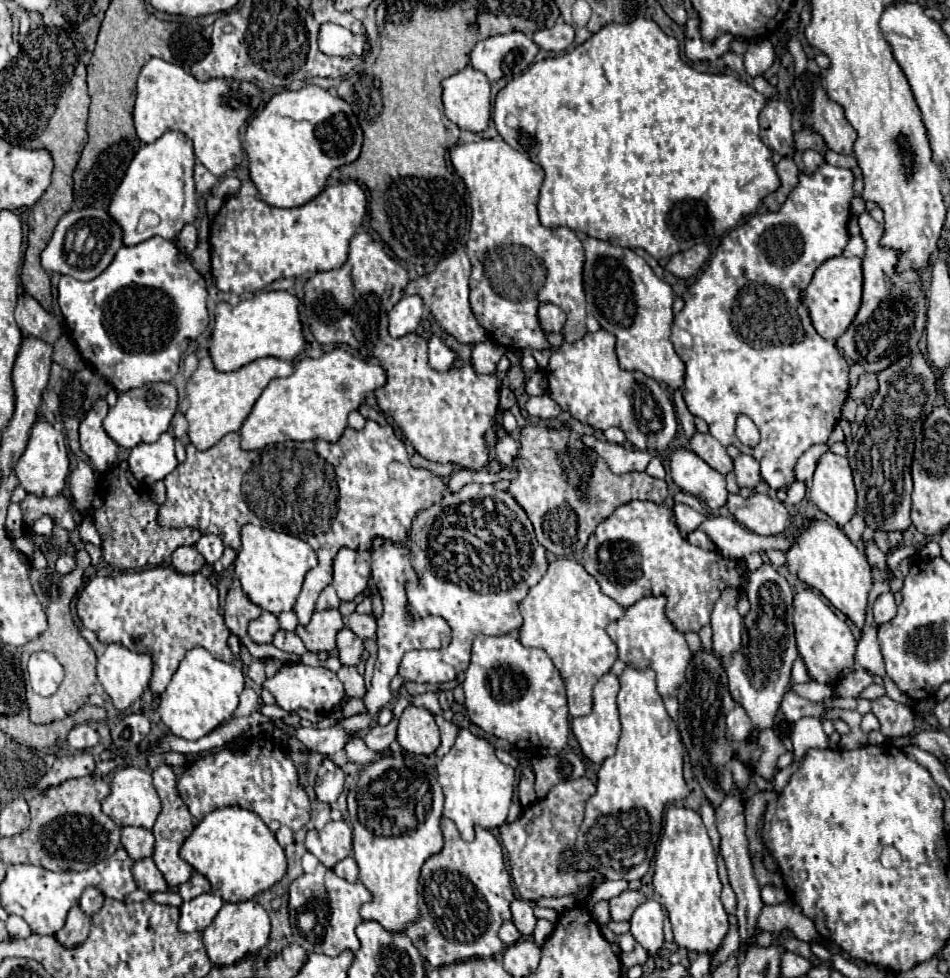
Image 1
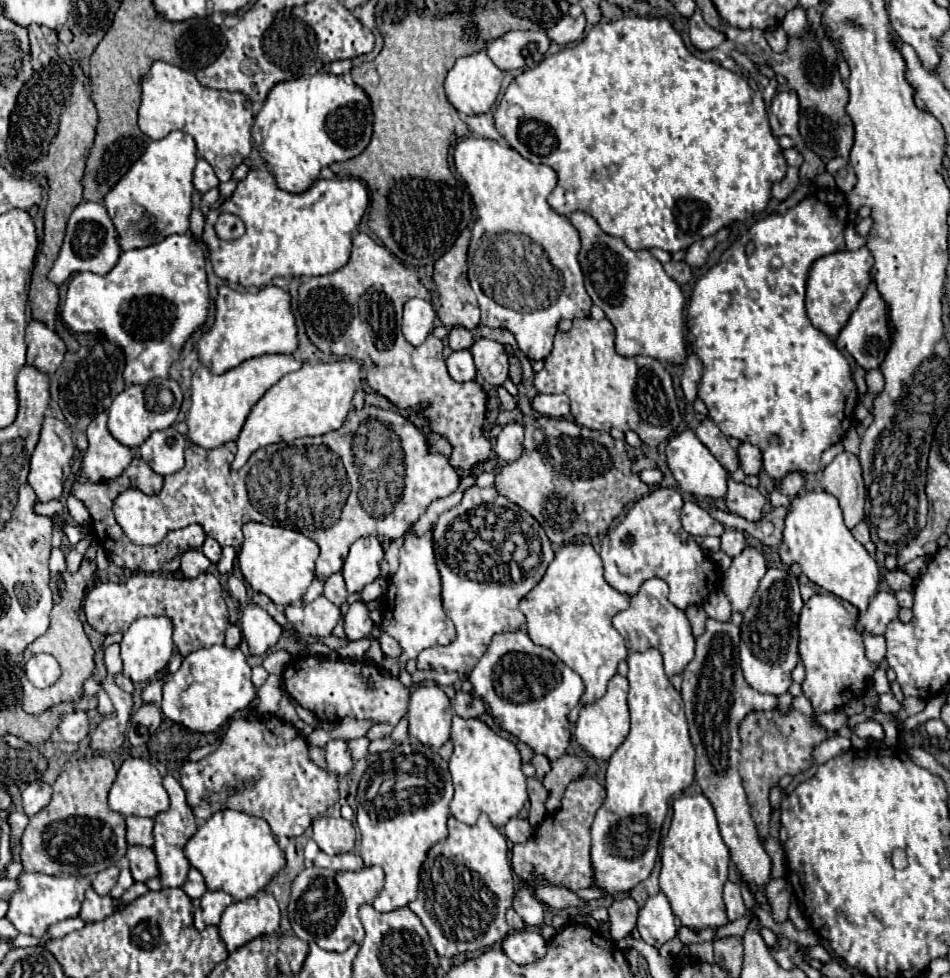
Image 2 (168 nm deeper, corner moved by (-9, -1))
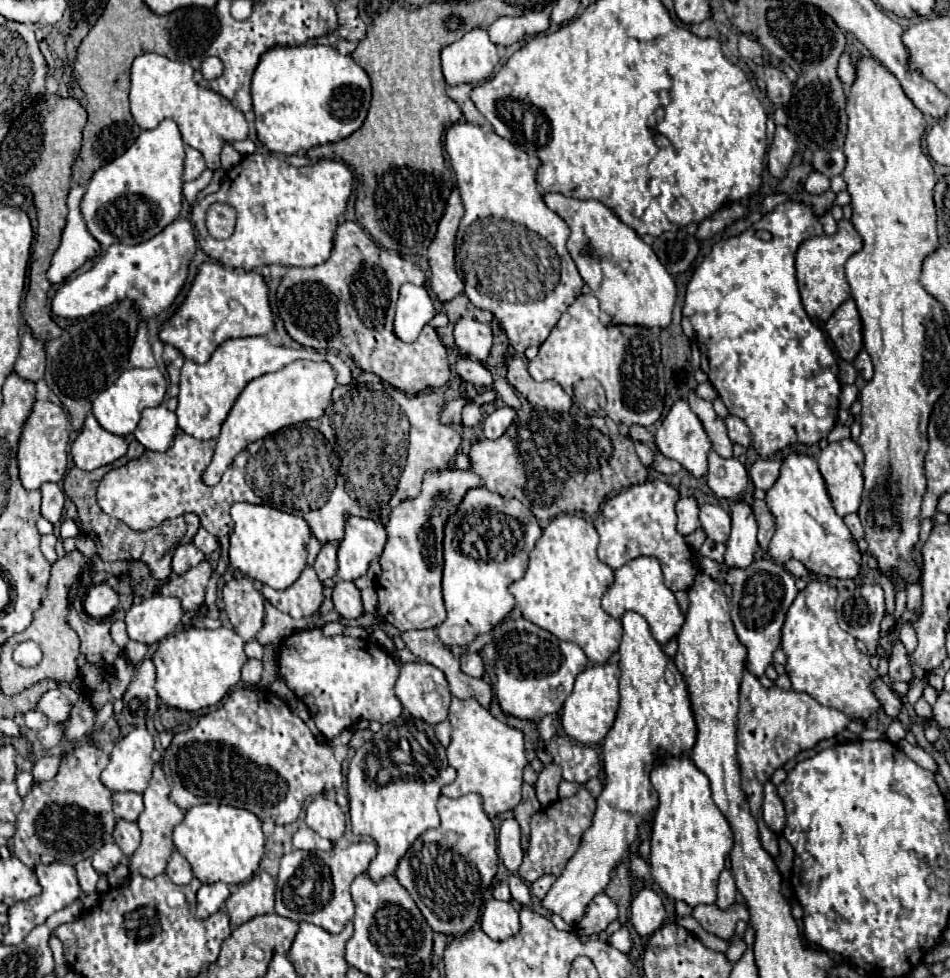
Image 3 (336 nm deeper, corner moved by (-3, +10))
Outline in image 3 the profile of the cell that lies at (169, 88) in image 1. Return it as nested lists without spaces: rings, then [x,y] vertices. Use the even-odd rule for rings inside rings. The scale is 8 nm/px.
[[[141,54],[131,66],[131,114],[143,130],[157,128],[165,118],[177,122],[183,132],[183,142],[199,150],[207,162],[207,168],[217,170],[221,166],[219,154],[225,142],[247,138],[245,116],[229,104],[221,94],[201,88],[193,80],[193,68],[183,62],[169,60],[161,54]]]

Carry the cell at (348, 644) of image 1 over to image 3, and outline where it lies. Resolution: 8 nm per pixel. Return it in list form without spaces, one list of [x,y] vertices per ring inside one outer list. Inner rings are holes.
[[[339,580],[333,586],[333,604],[335,604],[335,610],[345,620],[353,620],[353,618],[359,618],[363,614],[361,592],[357,590],[357,586],[353,582]]]

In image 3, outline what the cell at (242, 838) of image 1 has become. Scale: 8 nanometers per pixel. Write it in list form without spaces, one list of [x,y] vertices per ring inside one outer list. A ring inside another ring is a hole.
[[[199,804],[189,808],[183,822],[173,830],[173,846],[191,864],[193,874],[201,880],[201,884],[225,882],[237,886],[249,880],[257,872],[263,858],[263,844],[265,836],[261,830],[261,820],[257,820],[257,816],[249,810],[223,804]]]

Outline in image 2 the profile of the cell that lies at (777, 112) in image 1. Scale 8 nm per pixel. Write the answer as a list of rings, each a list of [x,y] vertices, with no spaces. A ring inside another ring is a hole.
[[[781,91],[773,97],[771,109],[767,113],[773,137],[791,137],[799,139],[799,101],[793,91]]]

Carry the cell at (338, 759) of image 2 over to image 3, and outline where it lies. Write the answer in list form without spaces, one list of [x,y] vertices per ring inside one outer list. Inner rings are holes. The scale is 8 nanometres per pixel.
[[[321,628],[295,632],[281,646],[279,676],[309,708],[317,728],[327,738],[335,738],[343,728],[361,720],[363,714],[375,714],[375,720],[385,724],[395,720],[403,710],[393,692],[399,664],[371,638],[351,638],[345,634],[323,636]]]

